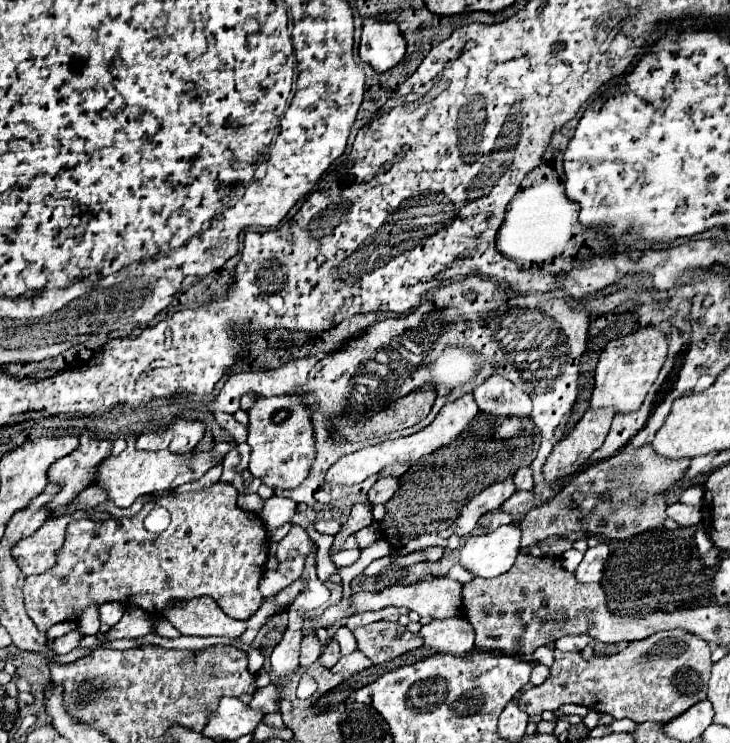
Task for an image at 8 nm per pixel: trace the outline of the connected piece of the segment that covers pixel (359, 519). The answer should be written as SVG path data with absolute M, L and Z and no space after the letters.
M361 502L355 504L353 510L351 510L351 514L349 514L349 518L347 518L347 522L341 526L339 534L335 536L335 542L333 542L333 546L331 546L331 554L335 554L335 550L341 548L343 540L345 540L347 536L355 534L357 530L361 530L361 528L365 528L365 526L369 526L369 524L373 524L371 506L369 506L369 504L361 504Z

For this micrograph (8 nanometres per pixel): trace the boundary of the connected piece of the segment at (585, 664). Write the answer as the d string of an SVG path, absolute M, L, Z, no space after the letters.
M667 630L657 632L641 642L631 642L623 652L613 656L593 656L591 660L583 660L581 652L561 652L555 650L555 662L551 666L551 676L545 684L535 686L521 694L519 706L529 714L541 714L545 710L557 710L561 704L581 704L587 708L595 708L601 714L609 714L617 720L629 718L633 722L669 722L681 712L689 710L693 704L707 698L707 680L711 676L711 650L705 640L685 630Z

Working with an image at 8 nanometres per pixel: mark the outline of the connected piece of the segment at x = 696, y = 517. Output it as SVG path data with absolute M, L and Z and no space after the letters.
M671 504L667 508L671 520L679 522L681 526L695 526L701 522L701 506L685 506L685 504Z

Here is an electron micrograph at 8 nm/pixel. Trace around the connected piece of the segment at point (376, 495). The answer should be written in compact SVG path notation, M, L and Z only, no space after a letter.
M383 476L369 490L367 502L373 504L373 506L375 504L385 504L387 500L393 498L393 494L397 492L397 488L399 488L399 478L395 478L395 476Z

